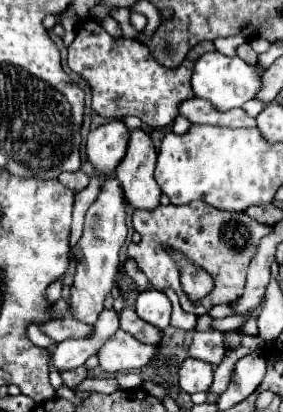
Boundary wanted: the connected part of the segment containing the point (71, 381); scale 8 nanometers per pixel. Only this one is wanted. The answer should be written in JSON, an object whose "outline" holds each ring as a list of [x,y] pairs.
{"outline":[[[85,365],[61,373],[61,377],[63,377],[63,381],[65,381],[65,387],[69,387],[71,391],[73,391],[73,389],[83,381],[83,379],[87,379],[87,375],[89,375],[89,369],[87,369]]]}

